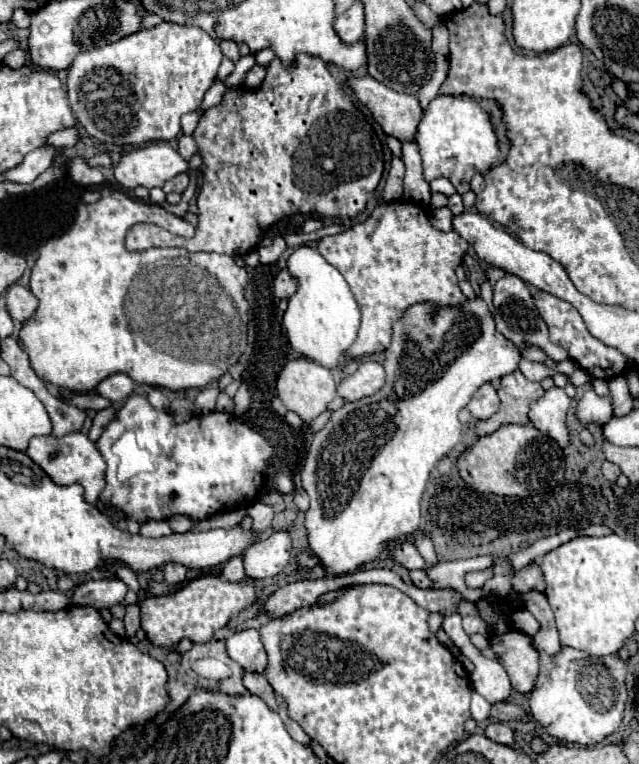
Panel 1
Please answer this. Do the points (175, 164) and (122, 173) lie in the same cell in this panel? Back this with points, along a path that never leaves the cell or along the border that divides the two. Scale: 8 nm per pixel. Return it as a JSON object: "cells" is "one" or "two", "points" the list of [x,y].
{"cells":"one","points":[[172,170],[138,160]]}

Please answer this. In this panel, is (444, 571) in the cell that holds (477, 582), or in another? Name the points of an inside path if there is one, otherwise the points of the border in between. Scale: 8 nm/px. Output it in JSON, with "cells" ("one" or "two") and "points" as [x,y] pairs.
{"cells":"two","points":[[482,588],[469,588],[464,581],[465,574],[467,574],[467,572],[483,571],[488,570],[489,568],[493,568]]}

